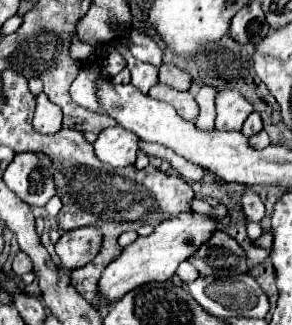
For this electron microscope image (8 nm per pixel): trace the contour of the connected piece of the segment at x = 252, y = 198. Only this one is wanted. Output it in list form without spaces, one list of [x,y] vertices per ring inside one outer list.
[[[246,188],[244,196],[242,196],[242,208],[244,208],[246,220],[250,220],[250,222],[260,222],[264,218],[264,204],[252,188]]]

